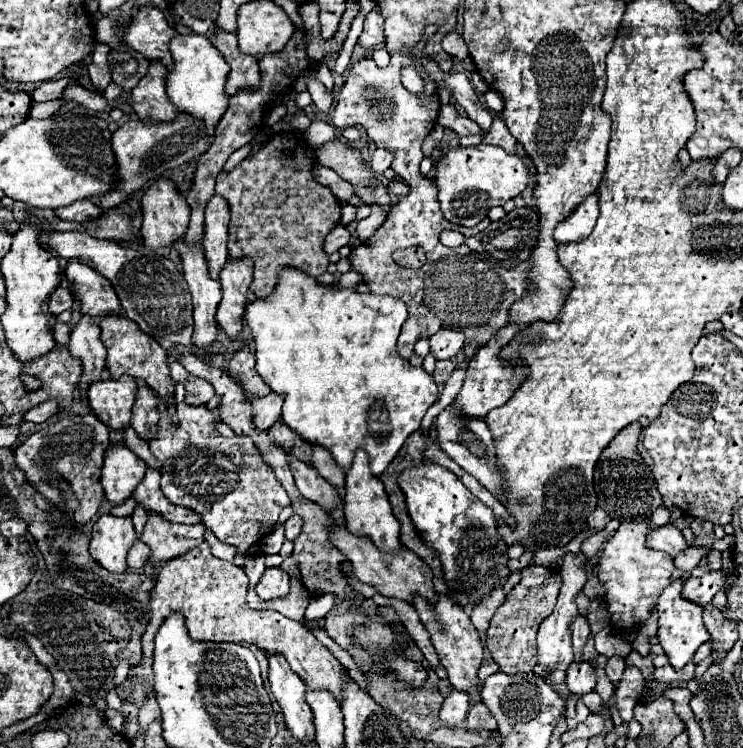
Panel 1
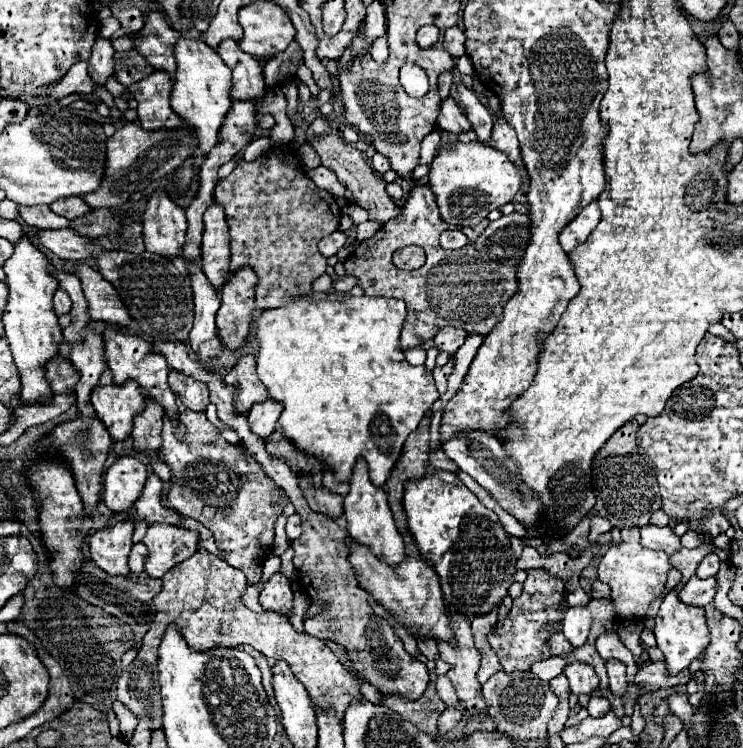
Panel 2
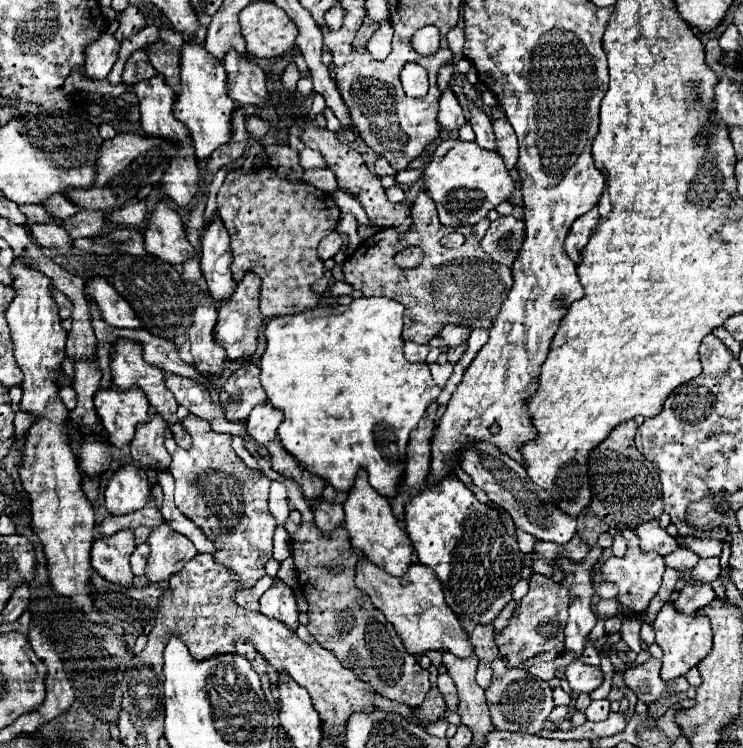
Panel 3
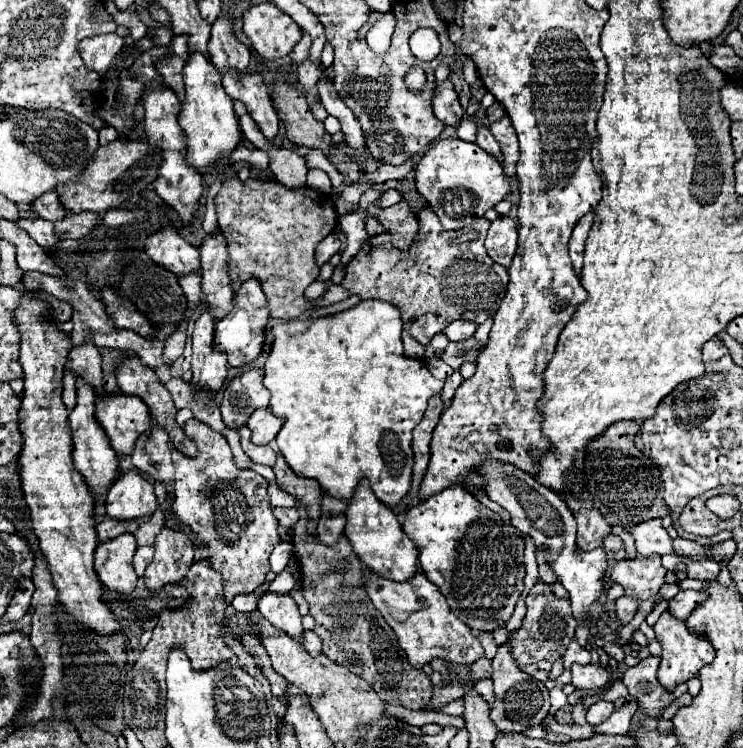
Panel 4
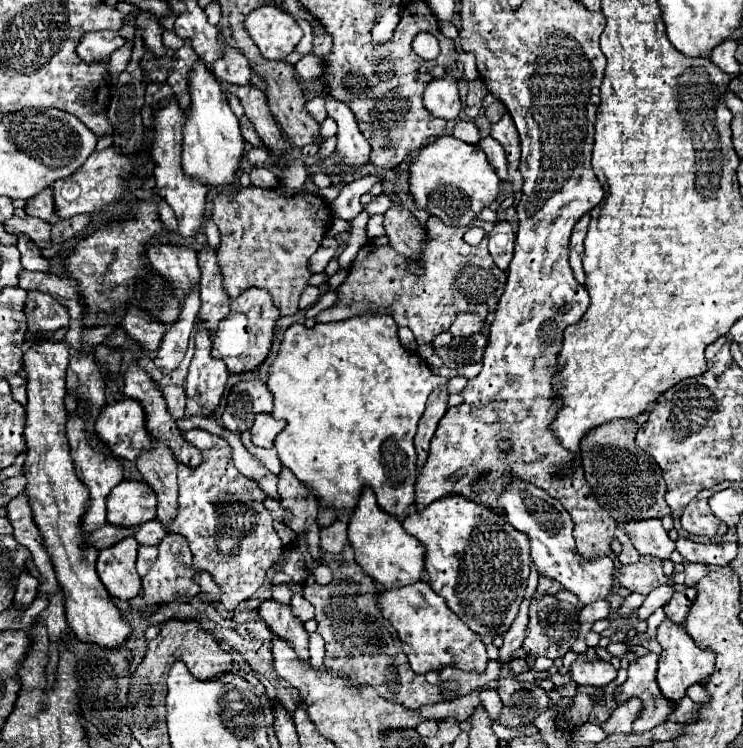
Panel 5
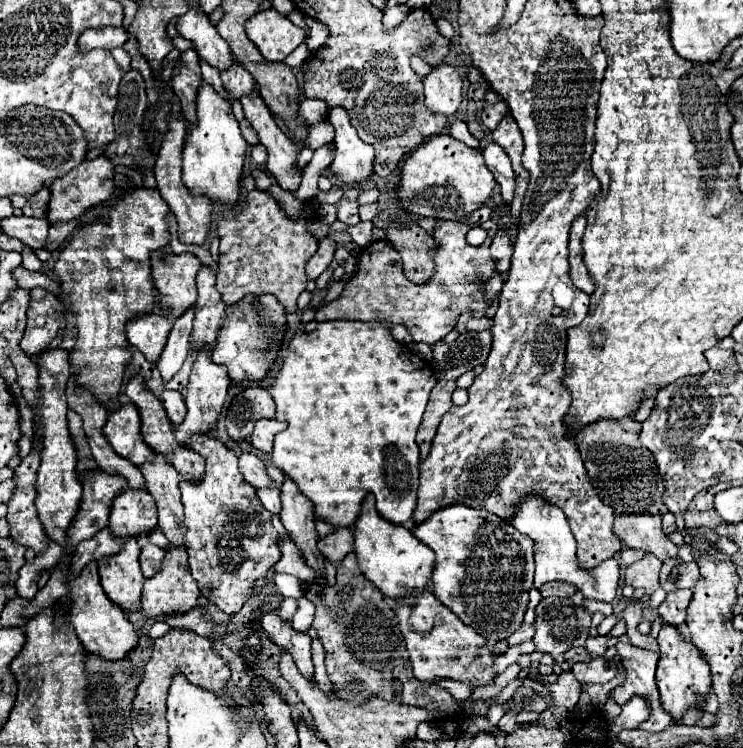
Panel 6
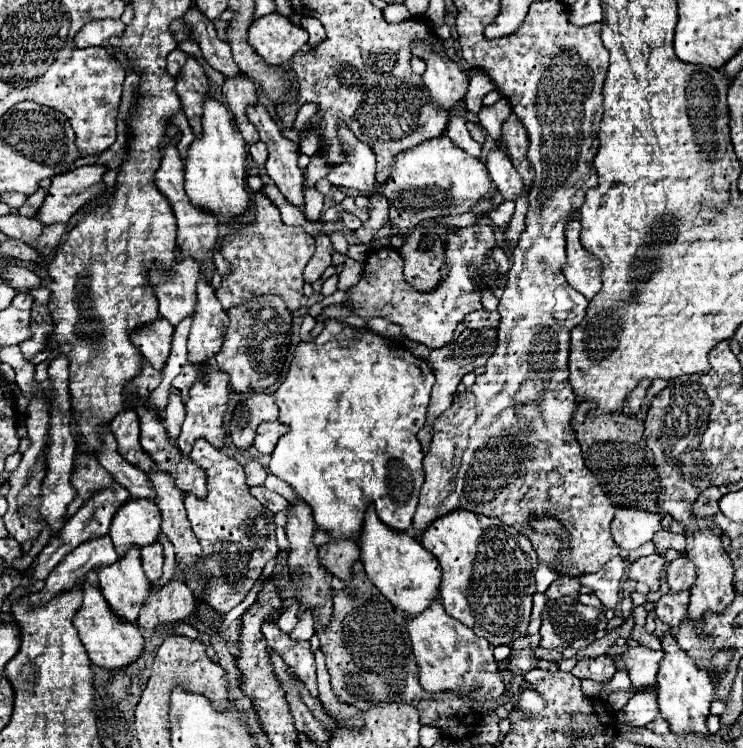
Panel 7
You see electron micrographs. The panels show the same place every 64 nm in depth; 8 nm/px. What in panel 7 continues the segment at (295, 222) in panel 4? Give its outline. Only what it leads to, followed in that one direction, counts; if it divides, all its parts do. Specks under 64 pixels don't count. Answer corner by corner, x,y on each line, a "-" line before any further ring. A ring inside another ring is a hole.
256,194
254,214
256,220
252,224
234,230
222,240
222,256
232,264
232,274
222,280
216,296
224,310
262,294
276,294
286,302
288,310
298,310
304,286
302,272
314,254
314,238
306,234
290,236
290,226
280,220
280,210
264,194

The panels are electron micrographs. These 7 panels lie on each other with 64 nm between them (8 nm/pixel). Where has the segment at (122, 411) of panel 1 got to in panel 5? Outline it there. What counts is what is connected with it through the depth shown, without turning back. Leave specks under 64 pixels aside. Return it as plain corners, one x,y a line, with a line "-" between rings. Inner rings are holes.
122,400
110,404
96,422
96,434
112,450
116,458
136,460
142,450
152,450
154,442
144,432
144,412
136,400

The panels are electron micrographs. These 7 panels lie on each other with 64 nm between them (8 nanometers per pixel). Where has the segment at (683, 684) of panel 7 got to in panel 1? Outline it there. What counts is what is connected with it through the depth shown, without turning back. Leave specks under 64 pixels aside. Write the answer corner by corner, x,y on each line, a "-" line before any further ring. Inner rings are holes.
674,580
668,588
664,588
660,600
658,600
658,642
664,650
664,654
668,656
668,662
674,670
684,668
688,662
692,662
696,650
710,640
708,630
702,622
702,606
700,604
692,604
690,600
684,600
680,596
682,592
682,580

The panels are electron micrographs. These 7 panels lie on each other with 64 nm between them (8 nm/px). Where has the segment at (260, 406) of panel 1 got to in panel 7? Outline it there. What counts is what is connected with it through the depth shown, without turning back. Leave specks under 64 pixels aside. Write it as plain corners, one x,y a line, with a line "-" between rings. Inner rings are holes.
264,422
258,426
258,434
254,440
254,448
260,454
272,454
276,448
276,442
280,436
284,436
288,432
286,424
280,422

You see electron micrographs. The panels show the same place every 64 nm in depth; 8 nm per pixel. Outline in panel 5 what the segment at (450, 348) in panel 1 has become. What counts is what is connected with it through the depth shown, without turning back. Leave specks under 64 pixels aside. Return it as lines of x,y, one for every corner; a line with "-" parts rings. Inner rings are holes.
458,314
458,318
450,326
450,332
454,336
472,336
476,332
482,332
484,324
486,324
486,320
476,314

